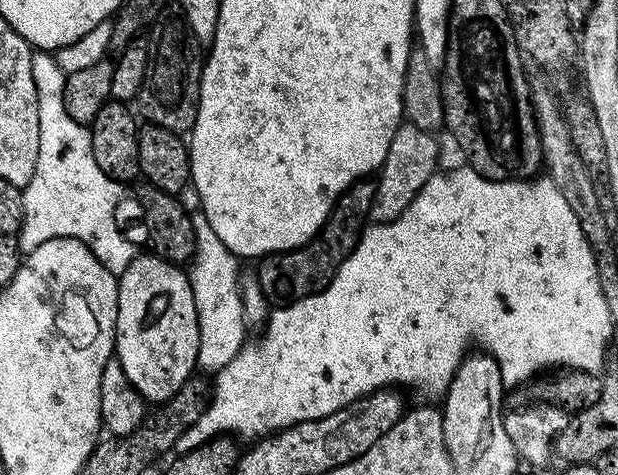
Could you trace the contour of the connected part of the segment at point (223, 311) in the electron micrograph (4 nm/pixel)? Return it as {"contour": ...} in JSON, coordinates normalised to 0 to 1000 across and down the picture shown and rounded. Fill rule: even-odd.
{"contour":[[[316,442],[307,453],[316,478],[316,531],[306,549],[306,579],[322,680],[322,735],[316,764],[324,785],[346,787],[383,754],[401,714],[398,688],[403,682],[393,669],[390,547],[358,501],[351,501],[327,444]]]}

